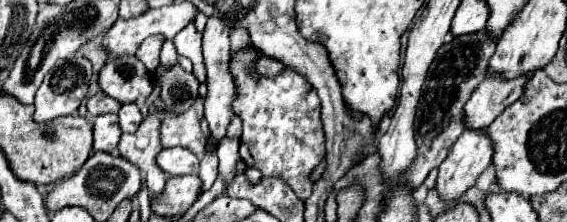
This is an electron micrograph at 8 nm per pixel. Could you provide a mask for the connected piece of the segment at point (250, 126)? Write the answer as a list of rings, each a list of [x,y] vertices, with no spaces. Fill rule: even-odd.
[[[257,50],[239,52],[231,58],[229,66],[239,86],[239,98],[233,110],[243,120],[243,136],[240,138],[239,154],[249,168],[257,168],[263,176],[281,176],[301,200],[311,196],[309,172],[325,156],[325,136],[319,118],[319,98],[315,88],[299,76],[295,70],[285,68],[275,78],[253,78],[253,62]]]

